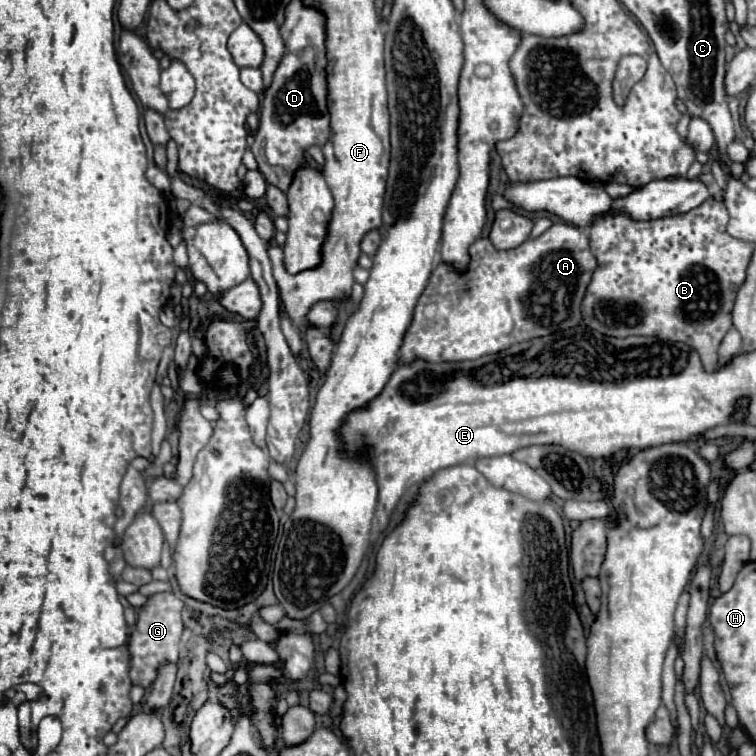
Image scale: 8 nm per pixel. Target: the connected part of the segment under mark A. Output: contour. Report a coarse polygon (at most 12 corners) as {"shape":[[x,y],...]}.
{"shape":[[557,223],[433,269],[399,363],[471,361],[579,325],[597,267]]}

